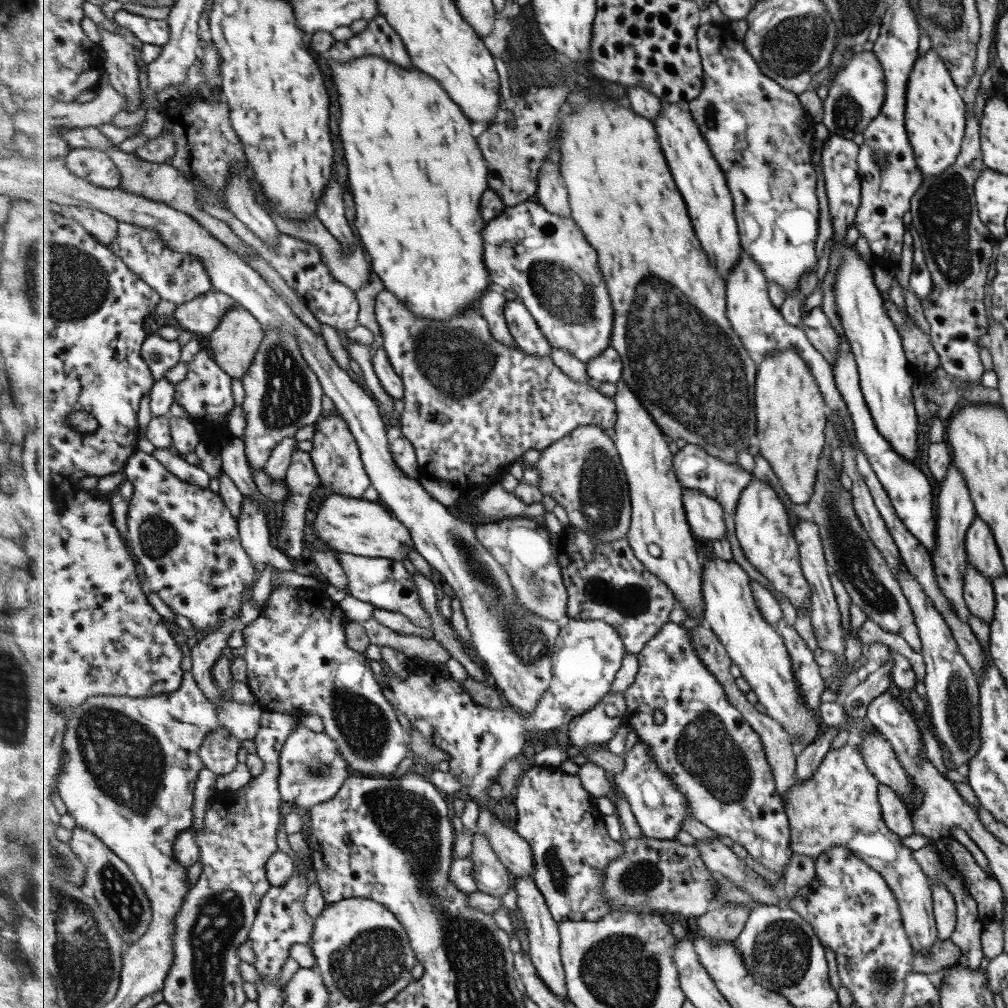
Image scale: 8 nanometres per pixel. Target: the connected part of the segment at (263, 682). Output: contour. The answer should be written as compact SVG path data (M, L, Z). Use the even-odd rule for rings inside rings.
M274 586L271 589L269 598L262 605L261 616L254 620L251 624L243 627L244 631L244 659L248 662L248 685L251 688L253 694L256 695L257 703L259 703L263 709L272 710L275 712L281 712L281 714L289 714L294 716L300 716L300 714L317 714L324 724L324 731L335 741L340 747L340 753L343 758L348 762L351 768L355 771L360 771L372 778L396 778L393 776L394 772L397 772L399 764L403 762L403 758L407 756L407 752L411 750L407 746L407 742L412 742L410 734L405 732L405 728L399 724L397 720L397 712L395 712L396 706L385 696L383 686L379 684L373 670L371 670L371 664L369 664L370 658L367 658L365 653L357 652L347 646L347 636L345 636L345 624L348 623L348 618L345 616L345 612L341 610L336 602L333 602L329 598L329 594L326 594L321 589L309 589L293 586Z

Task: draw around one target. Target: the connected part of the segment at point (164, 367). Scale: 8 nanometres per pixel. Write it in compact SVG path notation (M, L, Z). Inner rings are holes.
M157 333L147 336L143 346L145 363L152 368L153 377L161 380L181 360L181 344L177 340L165 340Z

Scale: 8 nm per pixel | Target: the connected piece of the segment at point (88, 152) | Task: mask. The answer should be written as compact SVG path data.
M76 148L66 157L69 170L91 184L116 189L121 186L121 172L110 154L101 149Z

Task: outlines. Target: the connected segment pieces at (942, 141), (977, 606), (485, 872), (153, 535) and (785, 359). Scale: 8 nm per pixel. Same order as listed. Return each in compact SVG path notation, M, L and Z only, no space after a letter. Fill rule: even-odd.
M929 49L915 59L905 88L904 127L916 167L922 178L947 170L960 153L966 116L960 91L935 52Z
M966 563L962 582L962 597L968 612L989 625L994 613L994 592L990 580Z
M475 833L473 845L472 859L478 890L495 897L503 896L509 890L509 870L501 864L501 859L491 848L489 836Z
M140 449L128 460L124 468L125 480L133 484L133 494L128 510L128 534L132 552L144 569L146 585L157 594L173 612L186 616L193 627L216 630L226 620L240 614L244 594L257 581L257 569L245 550L240 535L240 522L229 510L224 498L207 487L185 482L168 469L153 454Z
M788 348L769 354L760 364L756 380L756 405L757 405L757 440L760 454L770 463L779 482L794 504L805 504L813 492L813 481L817 470L817 460L821 448L826 446L823 440L825 428L825 414L829 407L821 400L817 390L817 382L808 366L805 366L799 351Z

